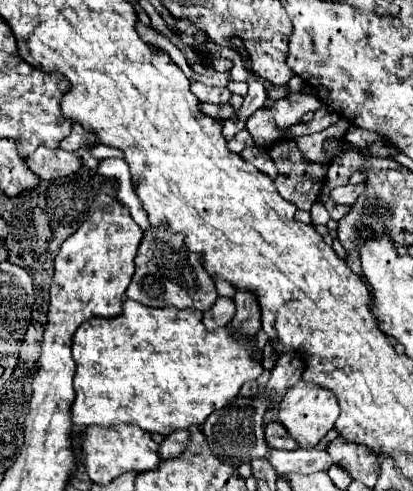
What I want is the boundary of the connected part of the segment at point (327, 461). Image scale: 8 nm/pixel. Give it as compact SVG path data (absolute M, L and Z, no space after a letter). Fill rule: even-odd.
M270 449L268 461L278 473L318 473L328 471L328 467L332 465L332 457L320 449Z

